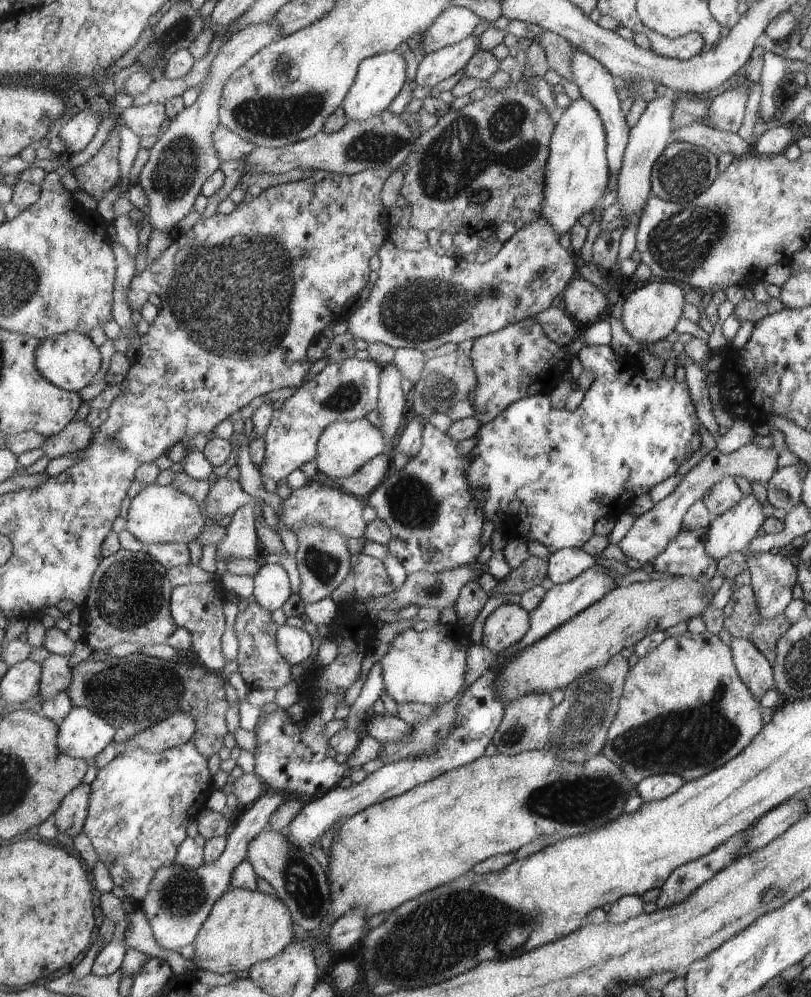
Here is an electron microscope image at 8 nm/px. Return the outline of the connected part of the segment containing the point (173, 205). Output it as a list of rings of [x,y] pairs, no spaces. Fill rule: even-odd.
[[[274,19],[238,29],[213,60],[211,73],[200,84],[197,101],[190,107],[184,107],[149,149],[149,160],[142,167],[137,182],[146,193],[148,204],[145,216],[154,231],[170,234],[174,226],[192,212],[194,200],[200,194],[204,182],[221,168],[222,160],[214,148],[213,132],[218,128],[218,110],[221,110],[223,90],[230,76],[254,54],[282,37],[281,26]]]

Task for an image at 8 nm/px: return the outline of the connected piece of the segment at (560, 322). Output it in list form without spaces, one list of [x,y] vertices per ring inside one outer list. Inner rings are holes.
[[[547,308],[534,316],[549,335],[549,339],[563,347],[575,345],[576,322],[558,308]]]

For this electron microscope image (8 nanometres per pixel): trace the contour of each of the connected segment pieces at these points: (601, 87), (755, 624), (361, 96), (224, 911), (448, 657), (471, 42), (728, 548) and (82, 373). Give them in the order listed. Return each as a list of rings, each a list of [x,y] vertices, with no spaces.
[[[574,49],[571,58],[571,69],[573,80],[578,85],[581,98],[590,101],[593,107],[601,115],[604,121],[606,132],[608,132],[608,161],[609,161],[609,182],[608,191],[617,190],[617,178],[621,169],[622,157],[629,139],[631,129],[626,120],[626,112],[621,107],[621,100],[618,94],[618,83],[615,77],[604,68],[600,62],[586,54],[582,50]]]
[[[744,568],[738,572],[738,576],[732,572],[730,576],[726,574],[726,578],[729,578],[735,587],[729,602],[721,609],[724,615],[723,628],[728,630],[734,639],[749,640],[773,664],[776,654],[775,644],[791,627],[790,621],[783,614],[779,614],[776,619],[767,619],[757,611],[751,576]]]
[[[396,51],[366,58],[358,67],[356,80],[340,107],[350,121],[361,123],[370,120],[390,106],[402,90],[404,82],[406,82],[406,60],[400,54],[396,54]]]
[[[228,889],[215,903],[194,939],[192,962],[198,970],[238,972],[272,959],[294,942],[297,926],[289,908],[276,896],[260,891]]]
[[[432,624],[428,630],[417,632],[410,628],[402,631],[391,643],[385,655],[378,661],[382,666],[383,683],[390,698],[398,705],[404,703],[422,703],[437,707],[456,698],[464,684],[467,667],[467,648],[471,644],[470,632],[460,624]]]
[[[470,35],[456,44],[426,55],[418,65],[415,83],[434,88],[442,80],[454,76],[458,71],[462,72],[478,49],[479,38]]]
[[[754,494],[743,495],[742,500],[724,514],[711,521],[708,528],[706,550],[714,560],[722,560],[732,552],[743,552],[751,540],[758,537],[758,530],[766,517]]]
[[[67,332],[65,335],[56,335],[41,340],[37,348],[36,365],[42,376],[58,388],[65,388],[68,392],[78,392],[86,388],[96,376],[100,368],[100,352],[87,334]]]

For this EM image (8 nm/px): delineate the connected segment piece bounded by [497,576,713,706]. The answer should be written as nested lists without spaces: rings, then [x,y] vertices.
[[[669,576],[666,580],[650,579],[626,587],[616,586],[592,607],[579,612],[538,642],[508,659],[501,666],[497,694],[508,706],[524,695],[551,695],[558,688],[564,690],[580,675],[606,666],[614,655],[629,652],[630,648],[650,633],[668,630],[678,622],[688,622],[704,610],[710,610],[713,596],[706,598],[703,586],[706,585],[692,577],[680,576]]]

